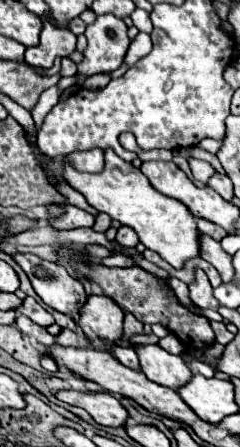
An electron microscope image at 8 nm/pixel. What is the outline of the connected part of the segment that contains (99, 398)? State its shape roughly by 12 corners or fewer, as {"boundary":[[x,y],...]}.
{"boundary":[[59,391],[105,427],[125,427],[129,413],[111,393]]}

